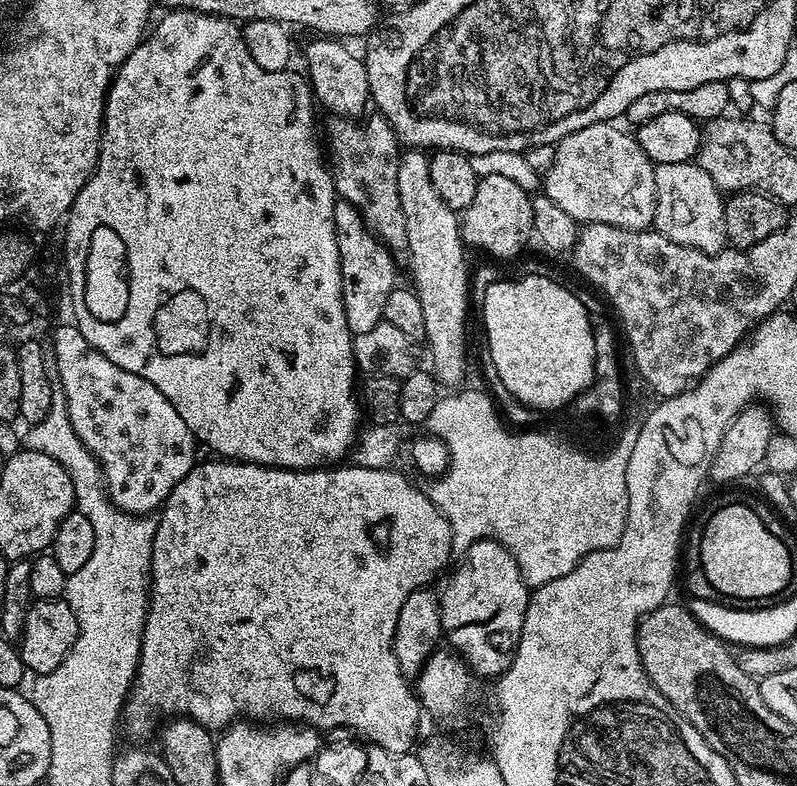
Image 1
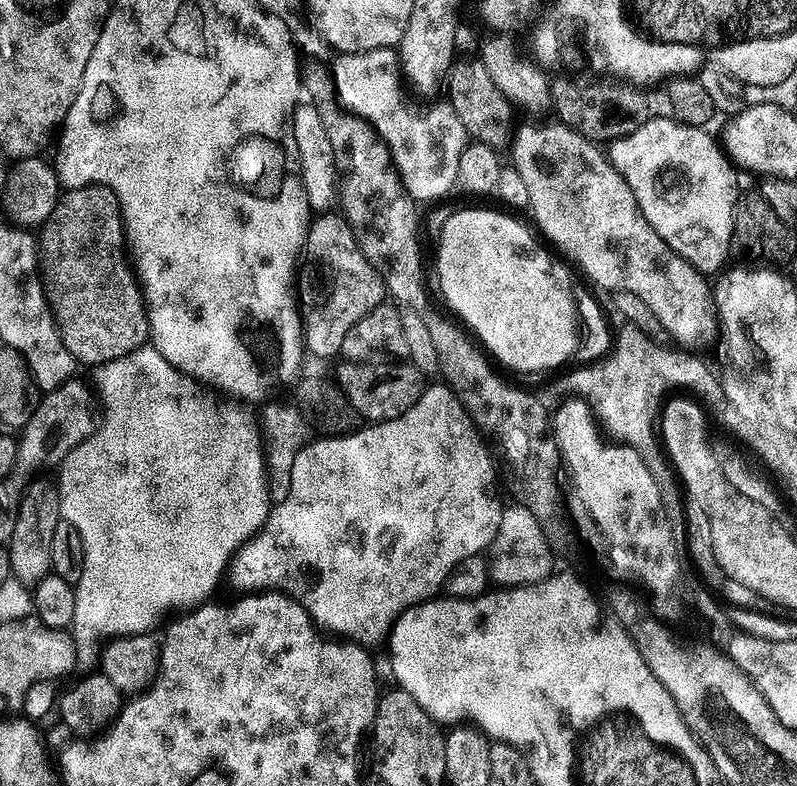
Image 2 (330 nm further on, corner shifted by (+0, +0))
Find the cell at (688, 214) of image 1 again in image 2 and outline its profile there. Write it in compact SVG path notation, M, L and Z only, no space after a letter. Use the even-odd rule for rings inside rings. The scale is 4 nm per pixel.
M657 116L645 119L634 131L611 141L606 155L609 164L623 176L646 218L668 247L700 272L716 274L725 267L724 259L732 252L732 219L742 187L736 181L737 169L723 147L704 128L679 124Z

